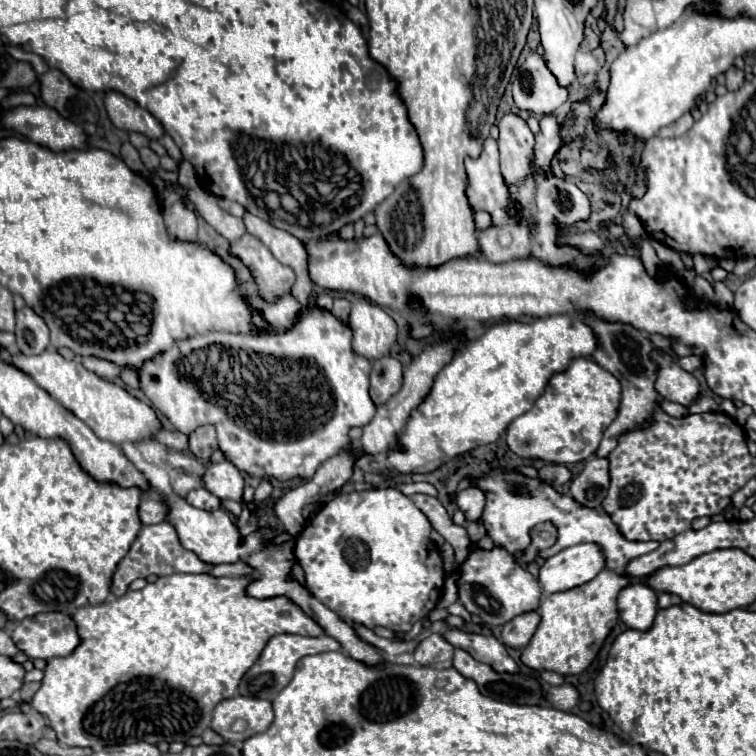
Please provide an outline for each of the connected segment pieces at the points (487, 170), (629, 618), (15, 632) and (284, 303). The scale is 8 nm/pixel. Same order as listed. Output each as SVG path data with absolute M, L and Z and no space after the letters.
M488 138L480 158L466 160L468 200L476 210L486 210L494 224L506 224L514 218L506 216L508 190L498 168L498 144Z
M630 582L618 594L618 612L628 628L648 630L654 622L656 610L656 592L646 582Z
M58 612L36 614L16 622L12 626L12 640L30 660L68 656L80 642L74 620Z
M250 294L250 302L256 306L256 310L262 314L262 318L276 330L276 332L284 332L288 330L294 322L298 312L302 310L302 306L288 294L284 298L280 298L276 304L266 304L264 300L260 300L256 294Z

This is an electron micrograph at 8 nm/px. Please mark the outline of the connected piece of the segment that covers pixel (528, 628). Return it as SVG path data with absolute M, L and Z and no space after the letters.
M532 610L532 612L526 612L526 614L516 616L514 620L506 622L502 626L502 642L506 646L512 646L516 650L522 650L530 642L532 634L536 632L538 622L540 622L538 610Z

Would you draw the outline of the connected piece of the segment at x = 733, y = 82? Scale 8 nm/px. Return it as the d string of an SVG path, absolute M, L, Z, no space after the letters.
M730 66L726 70L726 88L728 90L738 90L744 84L744 72L738 70L736 66Z

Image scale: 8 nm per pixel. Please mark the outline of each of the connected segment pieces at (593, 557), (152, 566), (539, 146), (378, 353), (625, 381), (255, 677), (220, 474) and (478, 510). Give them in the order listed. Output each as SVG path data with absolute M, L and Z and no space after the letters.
M584 542L548 558L540 568L538 580L544 592L554 594L590 582L604 568L606 562L600 546L596 546L596 542Z
M162 522L162 524L154 524L154 526L144 526L140 530L140 534L136 536L134 544L130 546L128 554L118 562L118 568L112 576L112 586L110 592L114 596L124 596L128 592L128 586L136 580L136 578L148 578L150 574L156 576L168 576L168 574L176 574L176 572L184 572L184 574L200 574L200 572L208 572L212 566L204 564L198 560L198 556L186 548L182 548L176 530L170 522Z
M544 116L540 120L540 126L542 128L540 128L540 134L536 136L536 156L534 158L536 158L536 166L538 168L548 170L550 160L554 158L556 150L562 144L562 136L558 132L560 124L552 116Z
M360 298L352 304L348 326L352 328L352 350L368 360L384 358L396 342L396 322L376 304Z
M582 312L582 322L586 326L590 326L594 330L594 336L598 338L598 346L596 346L596 350L592 354L592 360L598 366L602 366L604 370L608 370L610 374L614 374L620 380L620 384L622 384L620 412L618 412L616 420L606 428L604 438L600 442L600 448L596 450L598 458L606 458L612 452L612 448L616 446L618 436L624 434L624 432L628 432L628 430L636 430L636 428L644 426L646 418L656 408L656 400L658 400L658 394L654 390L656 366L648 358L648 354L652 350L652 342L646 338L644 332L636 330L632 324L608 322L604 318L594 316L592 312Z
M278 634L274 638L270 638L270 642L266 644L266 648L262 650L260 658L256 660L256 664L244 674L238 692L242 696L254 696L254 698L264 698L264 700L272 700L276 698L276 694L288 686L288 682L292 680L296 662L308 654L320 654L320 652L330 652L330 650L340 650L340 644L330 638L330 636L298 636L298 634Z
M220 462L220 464L210 464L204 472L204 488L218 496L220 500L230 498L240 502L242 500L242 490L244 490L244 480L240 470L230 464L230 462Z
M470 486L470 488L460 490L458 496L456 496L456 504L466 514L466 520L468 522L472 522L472 520L476 520L476 518L482 516L484 502L486 502L484 492L480 488L476 488L476 486Z

